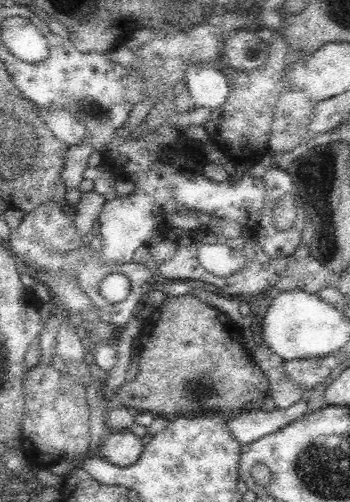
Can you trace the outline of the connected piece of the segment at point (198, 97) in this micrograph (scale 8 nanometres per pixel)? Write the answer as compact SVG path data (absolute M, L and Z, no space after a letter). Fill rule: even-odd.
M208 62L194 63L186 68L185 85L196 107L213 110L221 107L230 92L229 80L225 71L211 69Z

